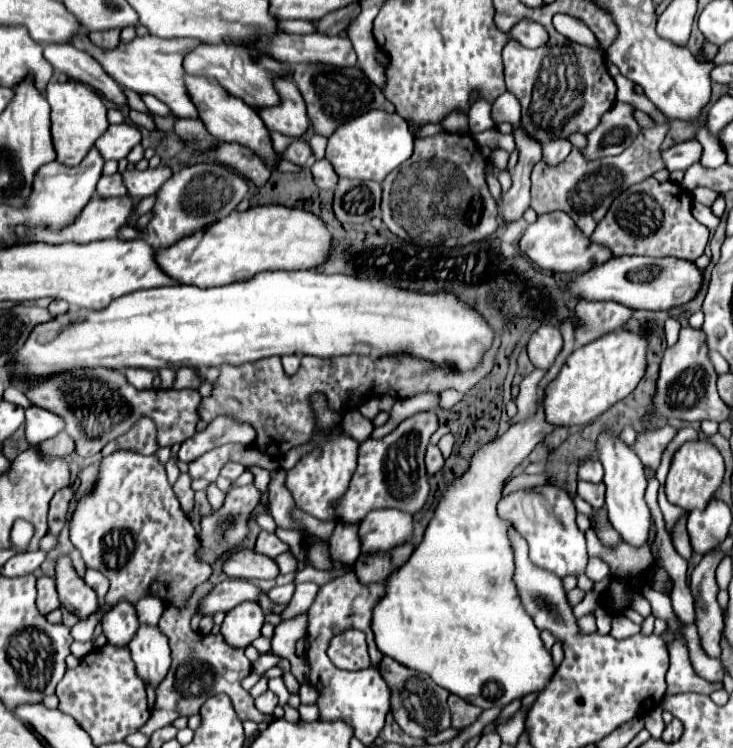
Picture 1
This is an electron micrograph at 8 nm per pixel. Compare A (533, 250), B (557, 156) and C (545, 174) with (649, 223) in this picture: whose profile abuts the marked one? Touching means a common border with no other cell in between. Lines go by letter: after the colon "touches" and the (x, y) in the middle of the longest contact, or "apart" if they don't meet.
A: touches (602, 246)
B: apart
C: touches (613, 200)

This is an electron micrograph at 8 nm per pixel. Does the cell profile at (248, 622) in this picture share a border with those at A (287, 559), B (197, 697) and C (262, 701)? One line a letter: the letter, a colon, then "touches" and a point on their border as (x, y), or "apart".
A: apart
B: touches (229, 644)
C: apart

